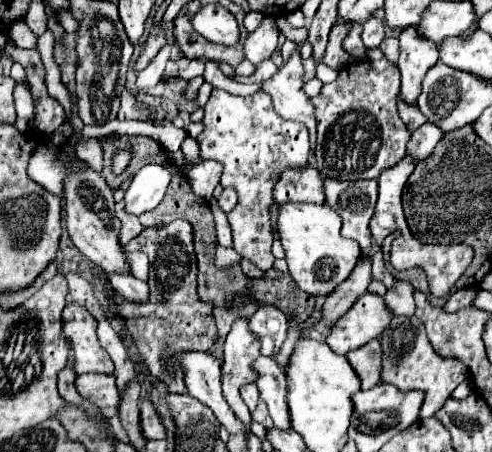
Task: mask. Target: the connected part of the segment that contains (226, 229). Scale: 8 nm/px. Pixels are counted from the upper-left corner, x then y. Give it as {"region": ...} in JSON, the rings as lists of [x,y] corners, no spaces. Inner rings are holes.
{"region":[[[212,198],[210,202],[210,210],[214,214],[214,220],[216,220],[216,234],[218,234],[218,242],[220,244],[226,244],[226,246],[232,246],[232,232],[230,232],[230,224],[226,220],[226,214],[218,208],[218,202]]]}

